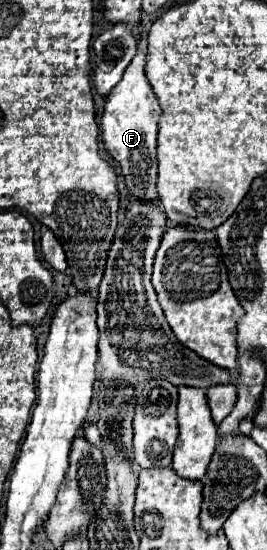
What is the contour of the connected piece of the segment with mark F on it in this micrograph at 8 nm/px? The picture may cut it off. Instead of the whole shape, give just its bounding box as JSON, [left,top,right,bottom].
[101,52,161,200]

